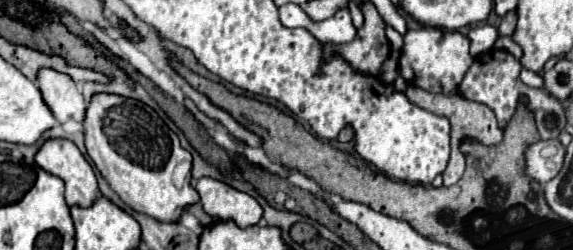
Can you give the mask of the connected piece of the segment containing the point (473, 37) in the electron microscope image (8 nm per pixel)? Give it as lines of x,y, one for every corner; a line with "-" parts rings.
486,26
486,28
470,28
466,32
466,38
470,40
470,56
478,58
482,52
488,52
494,42
498,40
498,28

